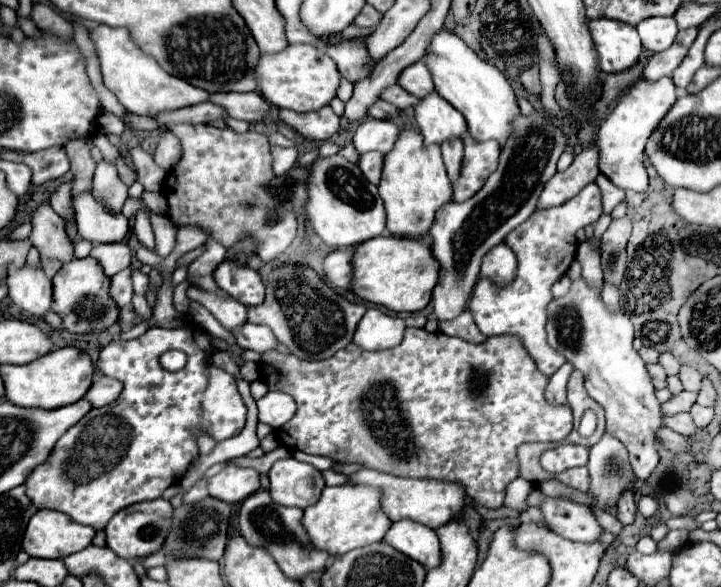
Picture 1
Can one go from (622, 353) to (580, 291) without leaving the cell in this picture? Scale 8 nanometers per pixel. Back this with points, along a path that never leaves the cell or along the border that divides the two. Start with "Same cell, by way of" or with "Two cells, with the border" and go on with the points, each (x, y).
Same cell, by way of (597, 320)

